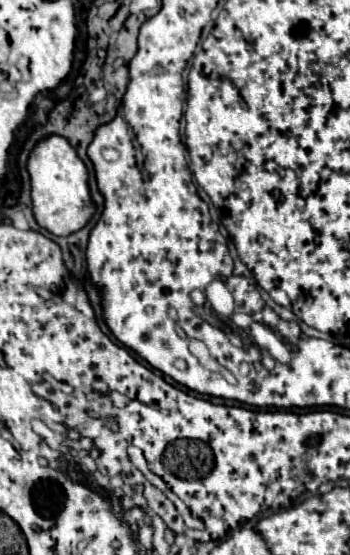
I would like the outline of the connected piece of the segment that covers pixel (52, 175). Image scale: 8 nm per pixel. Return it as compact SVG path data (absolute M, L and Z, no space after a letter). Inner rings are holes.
M50 135L40 141L28 159L32 179L32 209L40 227L52 235L70 235L80 231L96 211L88 187L88 169L74 147L60 135Z

